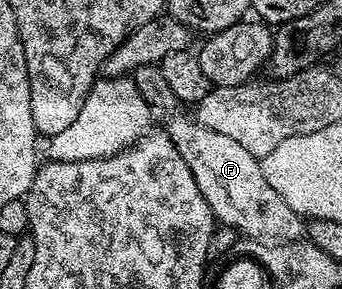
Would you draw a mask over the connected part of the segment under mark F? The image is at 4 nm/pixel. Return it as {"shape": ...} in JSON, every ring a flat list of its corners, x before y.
{"shape":[[180,113,169,117,173,118,168,122,166,133,174,148,178,148,182,160,186,160,186,168,194,172,198,192,206,196,213,219,248,240,275,240,287,244,303,239,306,234,305,219,296,214,294,208,290,208,290,204,274,192,274,188,270,188,266,176,262,176,260,159,246,152,242,144,230,140,230,136,222,136,222,132,214,132,193,117,186,118]]}

